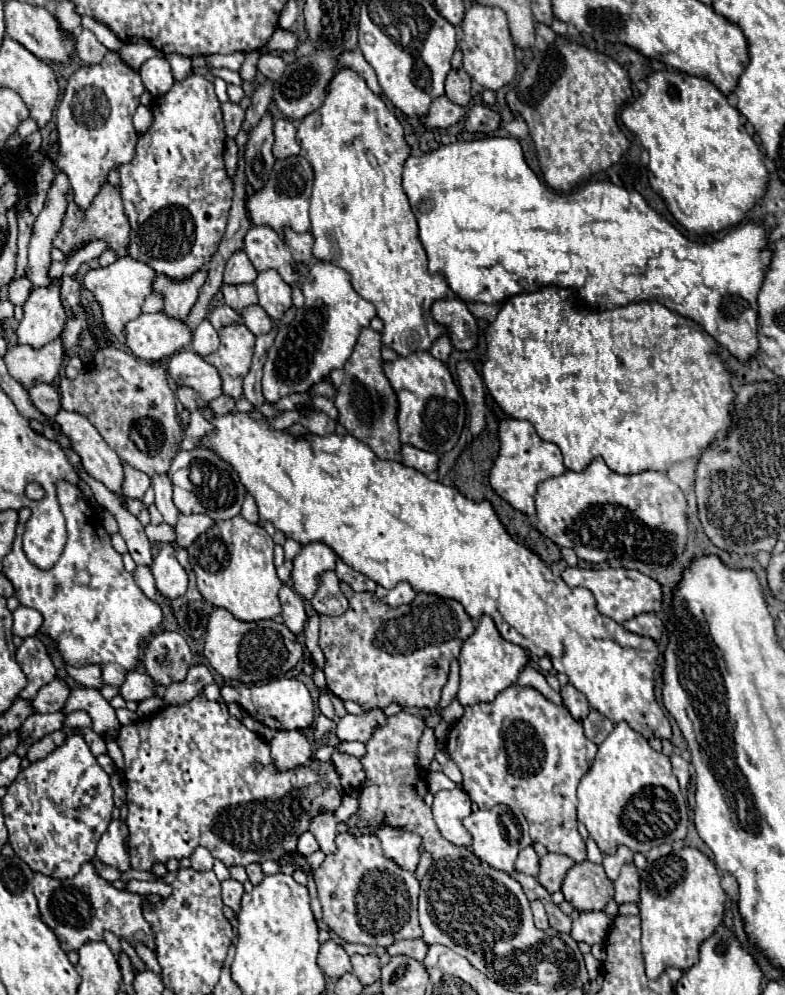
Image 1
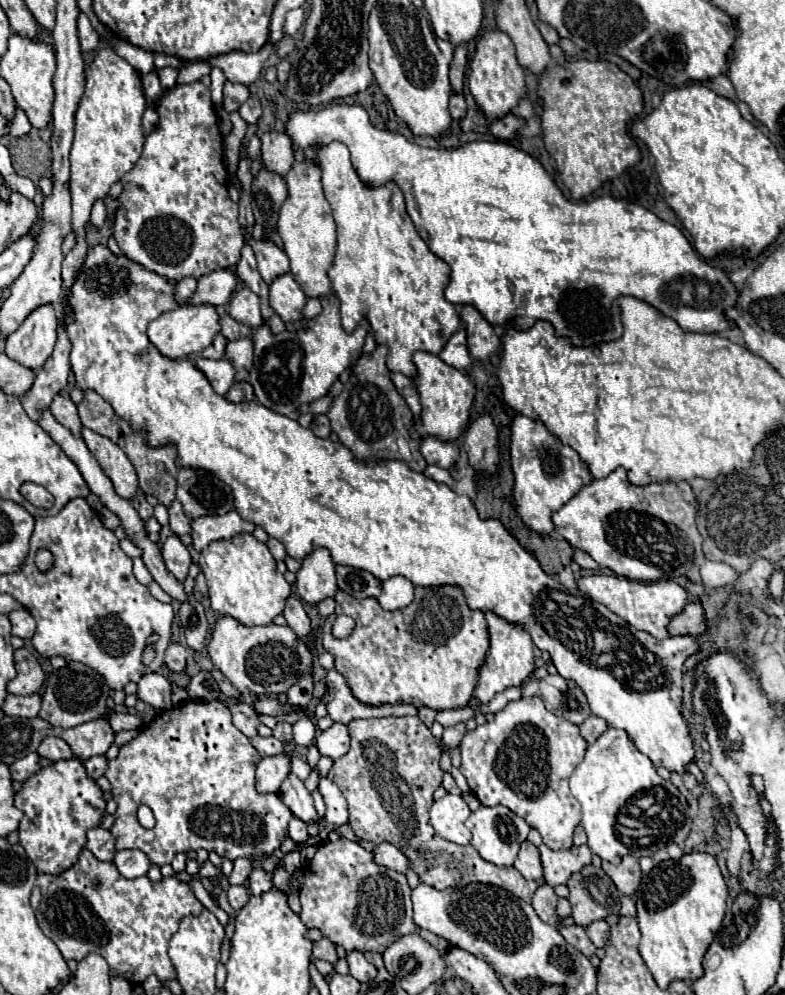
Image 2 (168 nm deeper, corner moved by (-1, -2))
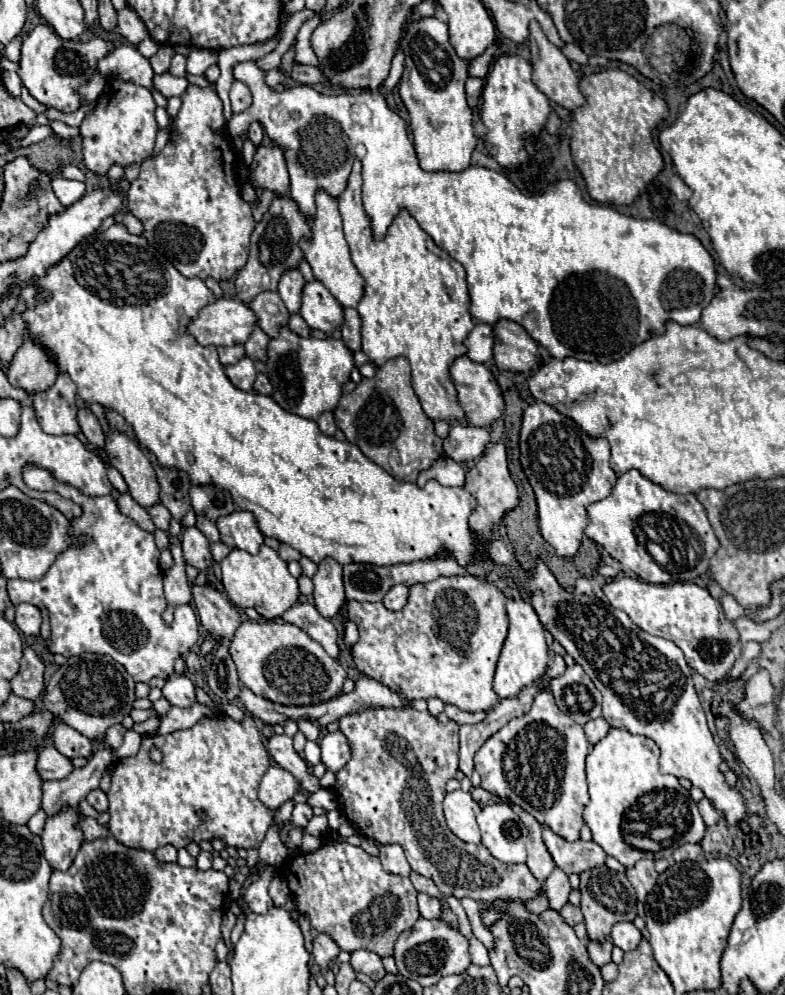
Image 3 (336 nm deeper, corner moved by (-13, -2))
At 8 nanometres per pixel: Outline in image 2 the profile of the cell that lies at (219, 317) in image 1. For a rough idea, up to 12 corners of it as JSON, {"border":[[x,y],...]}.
{"border":[[222,316],[222,334],[226,340],[238,340],[252,334],[246,324]]}

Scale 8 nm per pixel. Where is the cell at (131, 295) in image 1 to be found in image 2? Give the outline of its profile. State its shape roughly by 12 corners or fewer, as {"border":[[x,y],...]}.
{"border":[[294,162],[278,234],[310,298],[332,294],[336,226],[320,168]]}

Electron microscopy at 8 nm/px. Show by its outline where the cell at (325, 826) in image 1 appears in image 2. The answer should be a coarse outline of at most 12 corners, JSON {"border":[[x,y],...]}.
{"border":[[290,772],[280,786],[282,802],[304,822],[320,820],[312,794]]}

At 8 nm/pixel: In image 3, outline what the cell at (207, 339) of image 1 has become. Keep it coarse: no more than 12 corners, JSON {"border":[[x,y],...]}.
{"border":[[244,346],[218,348],[220,364],[236,364],[244,356]]}

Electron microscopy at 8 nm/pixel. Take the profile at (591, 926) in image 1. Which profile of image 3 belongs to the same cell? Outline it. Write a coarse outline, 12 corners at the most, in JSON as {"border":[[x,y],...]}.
{"border":[[632,922],[614,924],[614,946],[630,952],[642,934]]}

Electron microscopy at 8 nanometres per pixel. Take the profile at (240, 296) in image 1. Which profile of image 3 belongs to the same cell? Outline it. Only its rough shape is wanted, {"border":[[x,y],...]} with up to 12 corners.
{"border":[[260,292],[250,304],[256,324],[272,338],[288,322],[278,292]]}

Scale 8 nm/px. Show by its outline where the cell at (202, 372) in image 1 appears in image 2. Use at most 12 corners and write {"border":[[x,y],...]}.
{"border":[[198,358],[194,364],[222,396],[234,384],[228,358]]}

